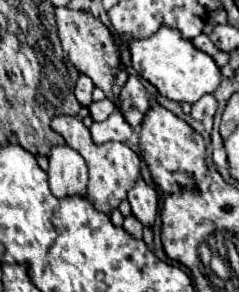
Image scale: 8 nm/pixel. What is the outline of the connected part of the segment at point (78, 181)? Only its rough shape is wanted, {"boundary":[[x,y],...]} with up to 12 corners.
{"boundary":[[54,146],[48,182],[56,198],[86,196],[86,162]]}

